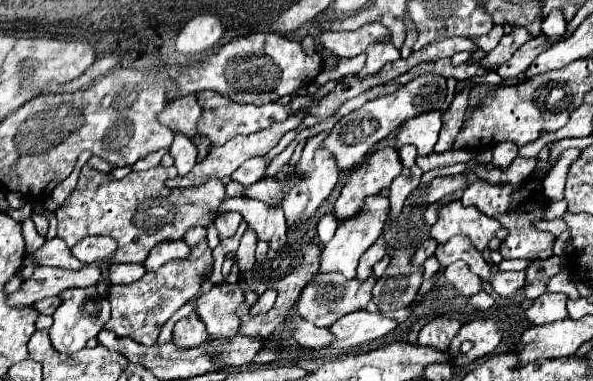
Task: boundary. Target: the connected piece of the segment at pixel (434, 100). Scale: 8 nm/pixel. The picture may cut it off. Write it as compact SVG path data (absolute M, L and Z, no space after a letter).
M441 75L415 77L407 85L399 87L395 93L377 97L373 101L367 101L361 109L357 109L357 111L349 113L347 117L343 117L329 131L327 139L323 139L321 149L327 149L335 157L339 171L351 171L365 159L365 155L373 149L373 145L377 145L379 141L389 137L405 121L409 121L409 119L413 119L421 113L441 109L441 105L445 103L445 97L447 97L447 85L445 85L445 79Z

